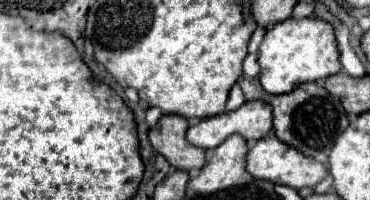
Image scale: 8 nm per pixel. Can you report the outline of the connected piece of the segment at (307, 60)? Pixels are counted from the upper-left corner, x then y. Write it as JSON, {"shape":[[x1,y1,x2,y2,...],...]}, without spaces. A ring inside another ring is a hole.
{"shape":[[285,19,267,29,259,45,257,63,261,67,261,87,271,95,289,93,303,83,323,81,341,69,333,27,321,19]]}

